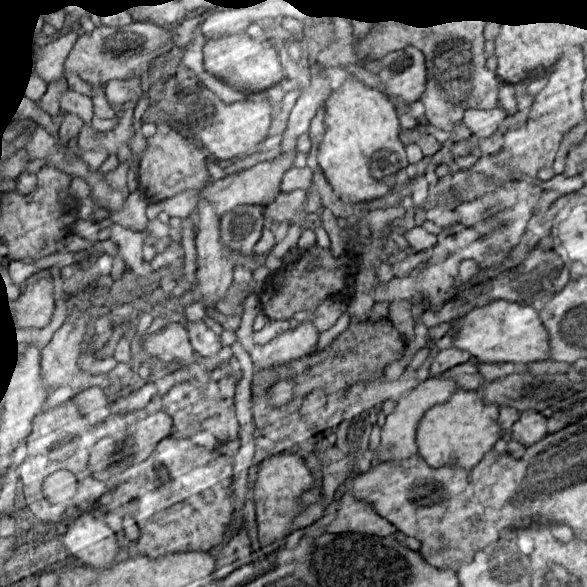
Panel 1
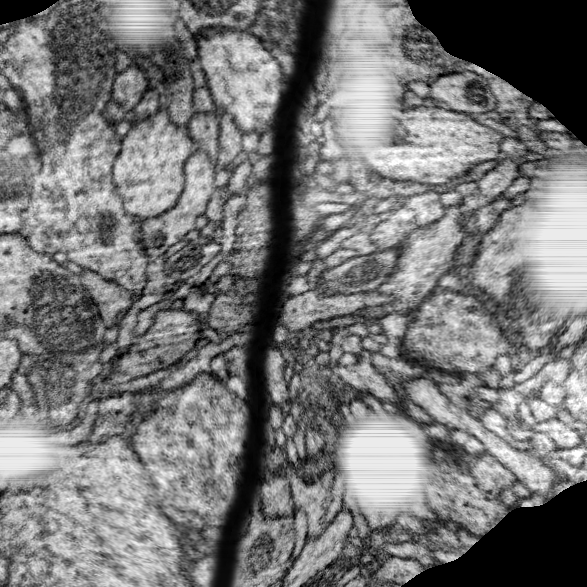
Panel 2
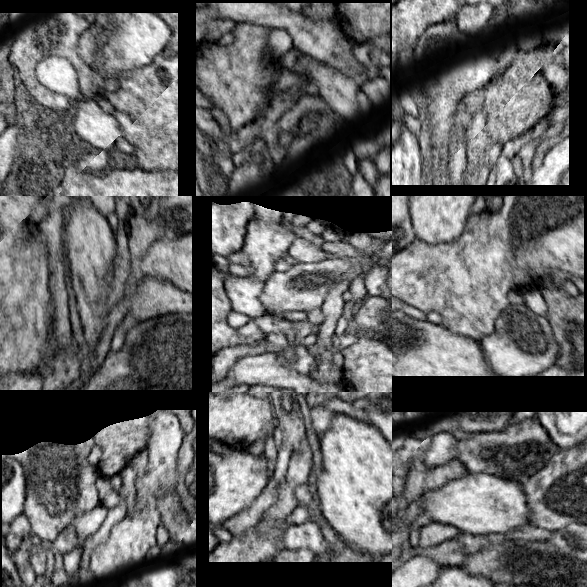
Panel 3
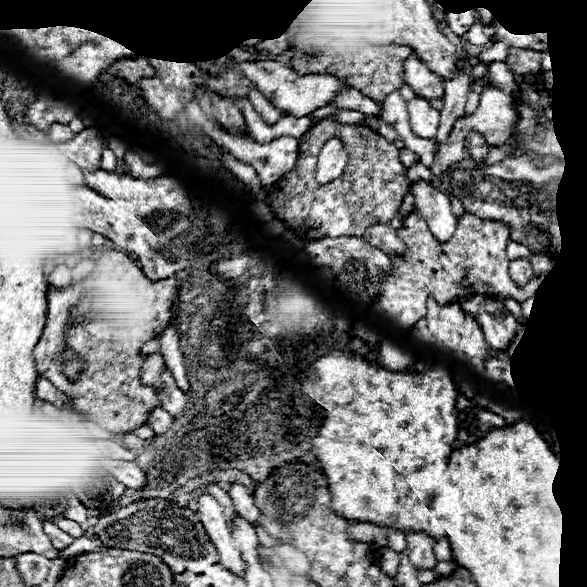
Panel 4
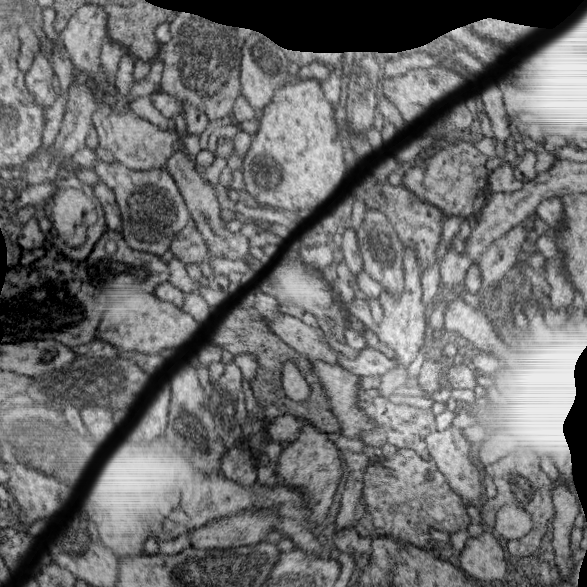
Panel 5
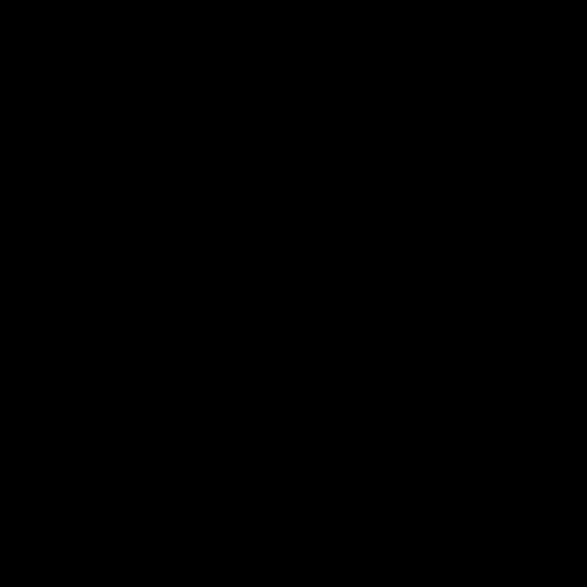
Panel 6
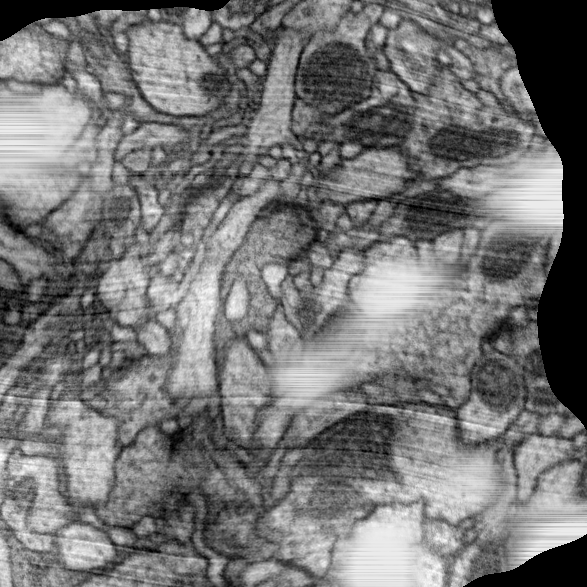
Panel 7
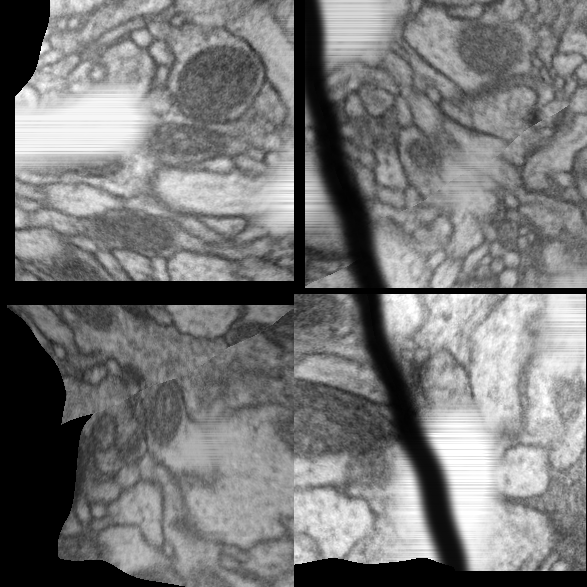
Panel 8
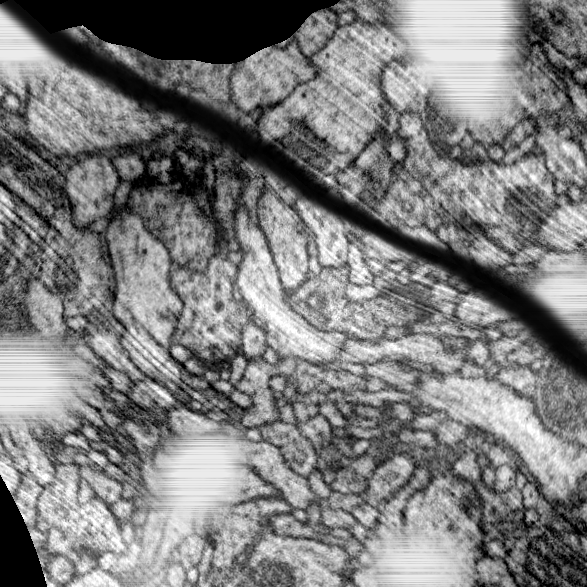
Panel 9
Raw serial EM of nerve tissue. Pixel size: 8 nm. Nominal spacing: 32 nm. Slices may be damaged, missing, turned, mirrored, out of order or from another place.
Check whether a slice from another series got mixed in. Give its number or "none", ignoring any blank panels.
4

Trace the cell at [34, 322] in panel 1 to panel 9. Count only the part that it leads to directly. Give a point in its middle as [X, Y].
[59, 419]

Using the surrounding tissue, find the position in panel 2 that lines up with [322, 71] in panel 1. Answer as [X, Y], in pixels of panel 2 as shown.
[525, 151]

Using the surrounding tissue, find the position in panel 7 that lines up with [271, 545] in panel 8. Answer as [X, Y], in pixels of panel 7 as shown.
[436, 526]

